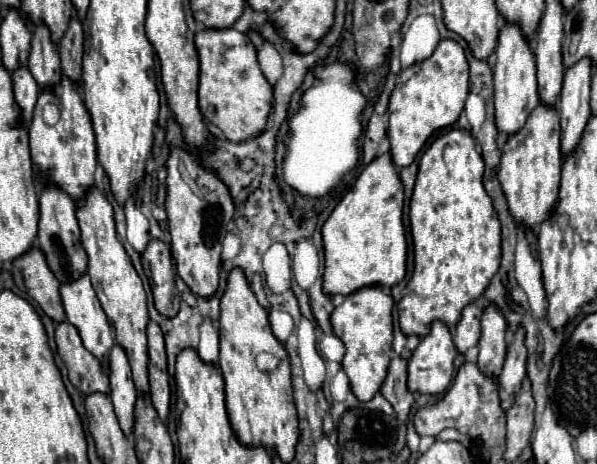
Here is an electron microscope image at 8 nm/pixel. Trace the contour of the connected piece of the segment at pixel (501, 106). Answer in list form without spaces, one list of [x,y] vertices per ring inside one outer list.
[[[506,23],[500,29],[496,47],[496,71],[494,71],[494,105],[496,105],[496,129],[504,137],[518,133],[526,123],[532,109],[540,103],[536,91],[536,61],[534,53],[516,25]]]

